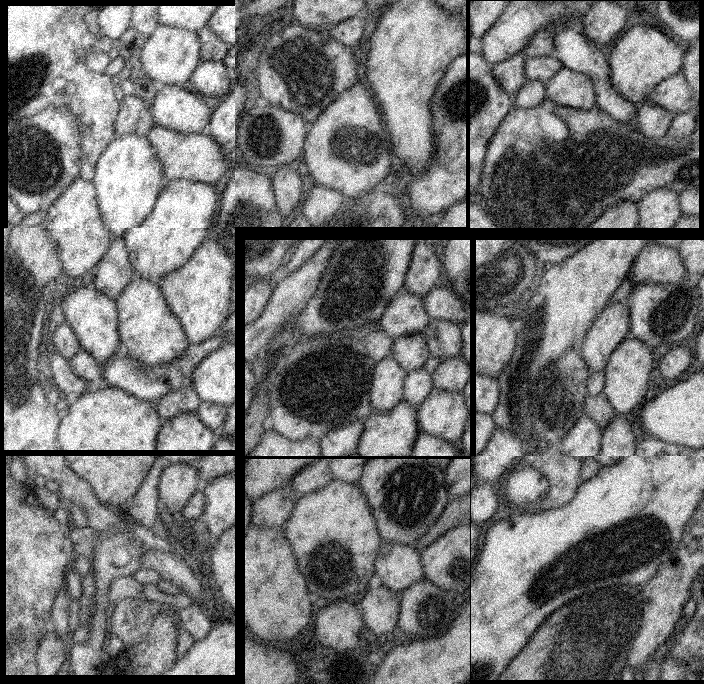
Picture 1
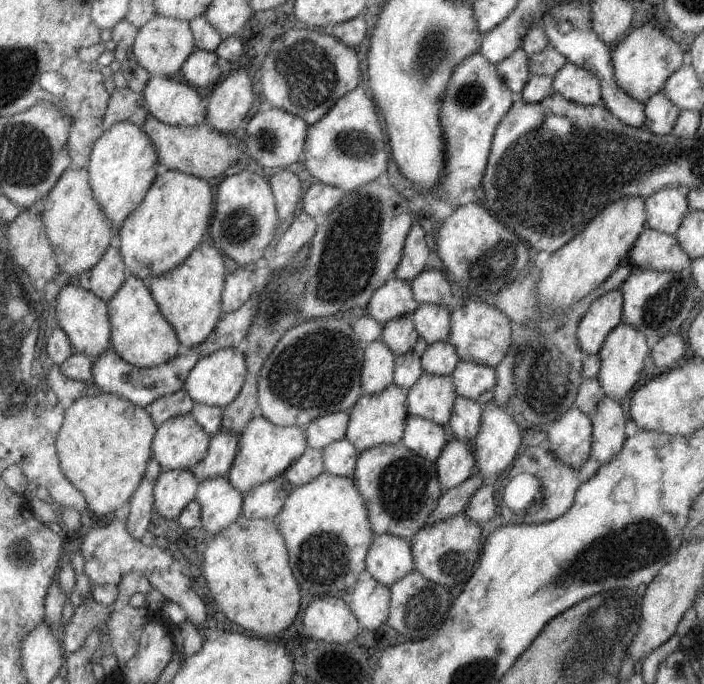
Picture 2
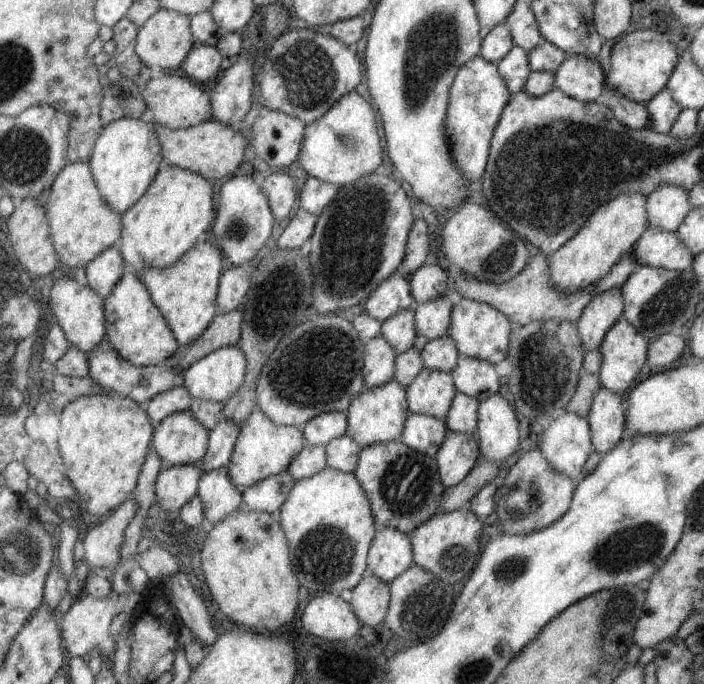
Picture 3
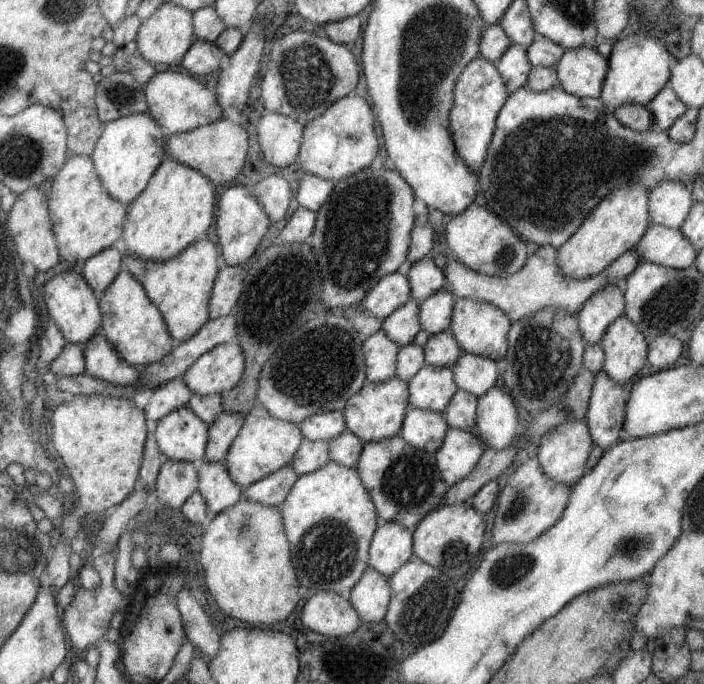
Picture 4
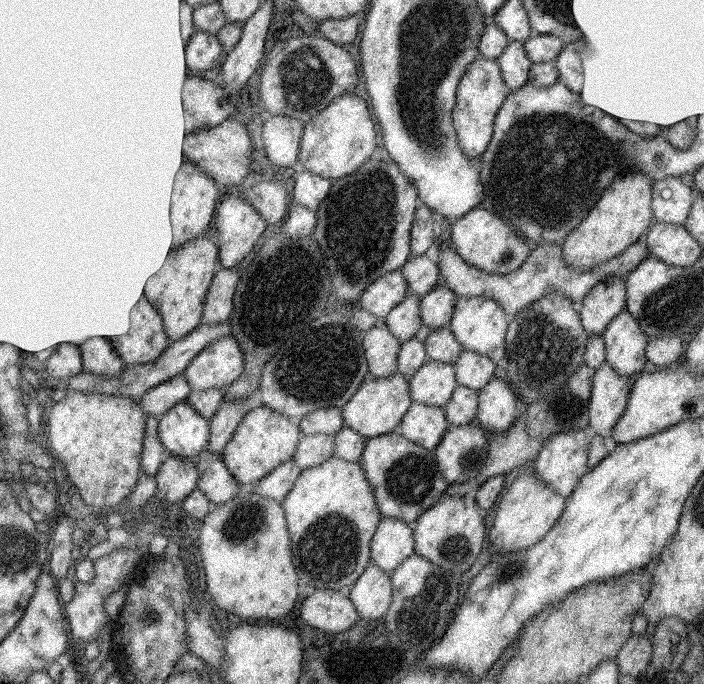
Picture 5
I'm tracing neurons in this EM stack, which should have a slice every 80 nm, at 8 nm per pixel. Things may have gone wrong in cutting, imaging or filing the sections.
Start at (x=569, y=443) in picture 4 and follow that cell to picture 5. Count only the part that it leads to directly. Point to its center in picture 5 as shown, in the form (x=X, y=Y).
(x=561, y=463)

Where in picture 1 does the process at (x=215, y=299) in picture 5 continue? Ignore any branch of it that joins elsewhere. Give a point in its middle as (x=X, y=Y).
(x=251, y=301)

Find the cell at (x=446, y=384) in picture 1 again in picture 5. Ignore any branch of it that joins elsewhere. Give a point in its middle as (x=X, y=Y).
(x=441, y=345)

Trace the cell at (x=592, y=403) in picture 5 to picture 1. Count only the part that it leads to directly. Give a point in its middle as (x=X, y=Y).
(x=616, y=452)

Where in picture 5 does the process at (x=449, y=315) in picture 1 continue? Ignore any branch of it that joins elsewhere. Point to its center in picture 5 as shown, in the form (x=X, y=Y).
(x=422, y=275)

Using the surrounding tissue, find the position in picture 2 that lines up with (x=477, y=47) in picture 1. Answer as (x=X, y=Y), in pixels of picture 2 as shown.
(x=482, y=46)

